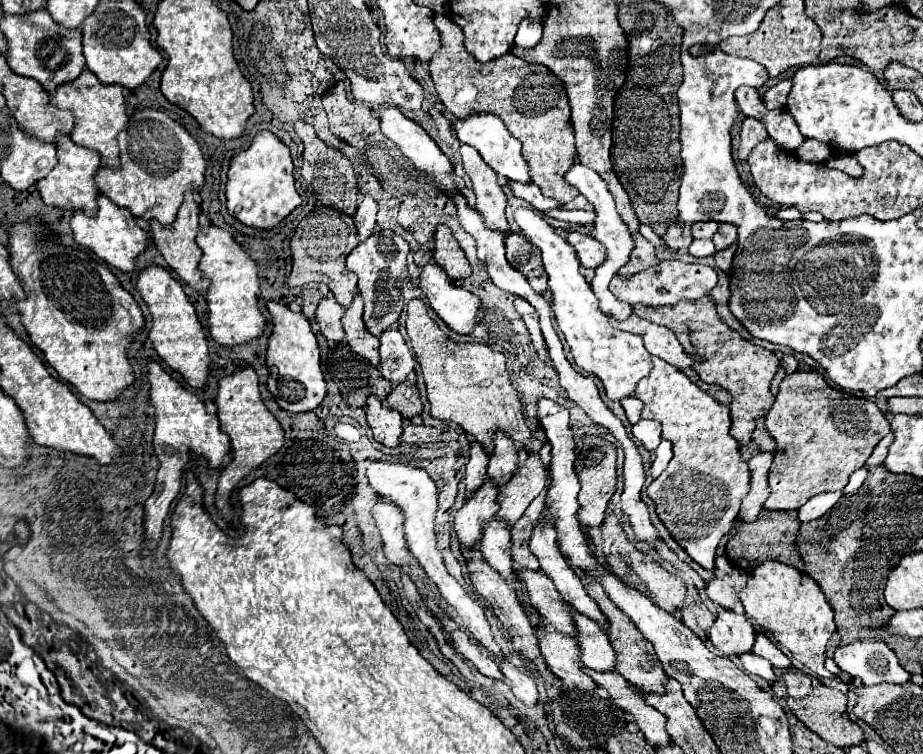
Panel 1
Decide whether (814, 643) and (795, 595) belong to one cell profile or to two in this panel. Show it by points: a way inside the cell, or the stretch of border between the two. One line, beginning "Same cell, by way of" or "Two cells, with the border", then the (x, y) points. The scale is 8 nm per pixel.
Same cell, by way of (815, 642), (792, 603)

